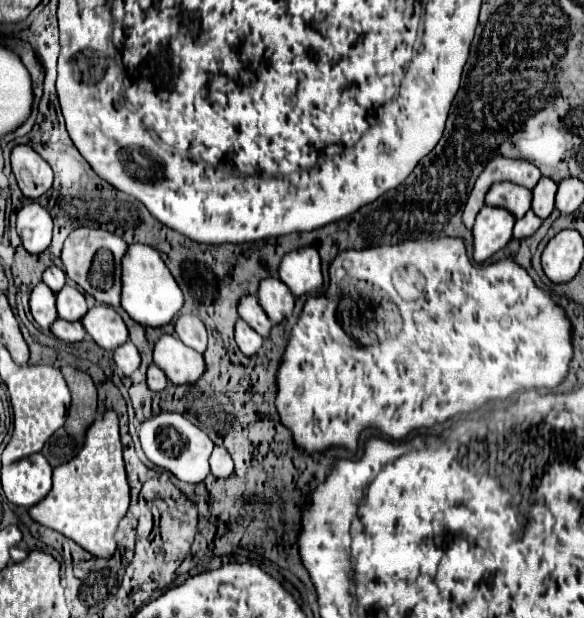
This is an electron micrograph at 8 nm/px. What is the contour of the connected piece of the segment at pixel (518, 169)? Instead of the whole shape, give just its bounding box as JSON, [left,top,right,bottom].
[464,156,540,228]

